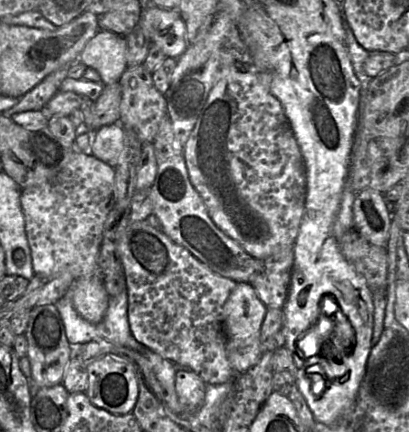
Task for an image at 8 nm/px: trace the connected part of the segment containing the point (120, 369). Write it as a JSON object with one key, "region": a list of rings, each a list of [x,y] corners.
{"region":[[[103,356],[86,365],[88,384],[84,393],[90,402],[114,415],[132,413],[139,394],[133,364],[119,357]]]}

